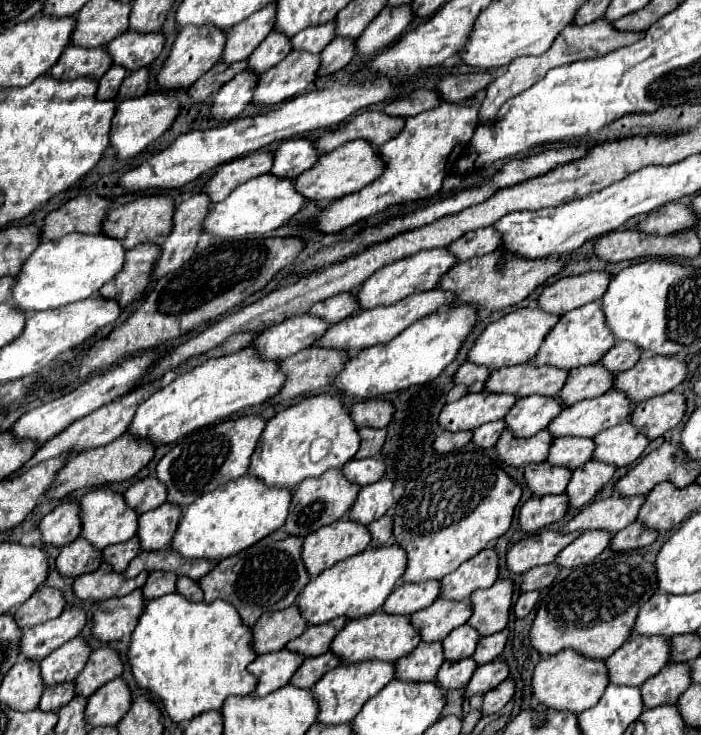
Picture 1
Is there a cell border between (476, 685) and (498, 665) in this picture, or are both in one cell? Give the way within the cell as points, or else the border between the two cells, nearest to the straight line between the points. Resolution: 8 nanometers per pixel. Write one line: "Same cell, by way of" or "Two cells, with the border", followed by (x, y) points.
Same cell, by way of (484, 675)

